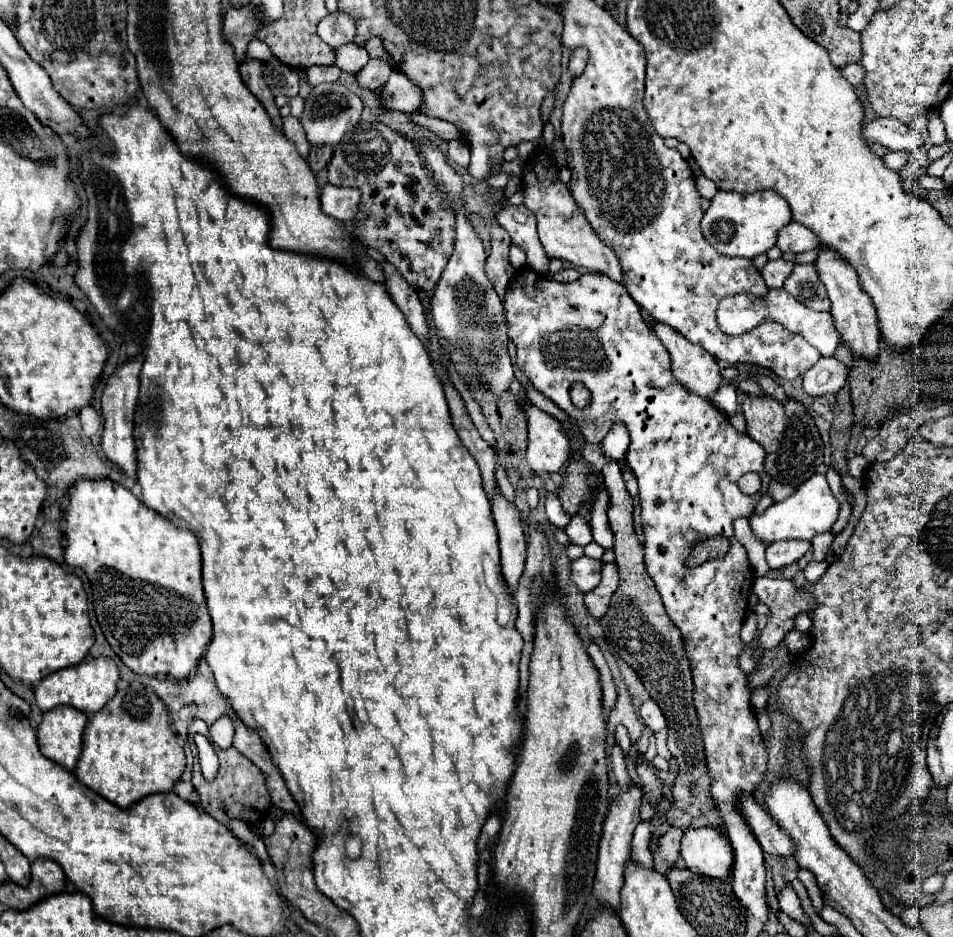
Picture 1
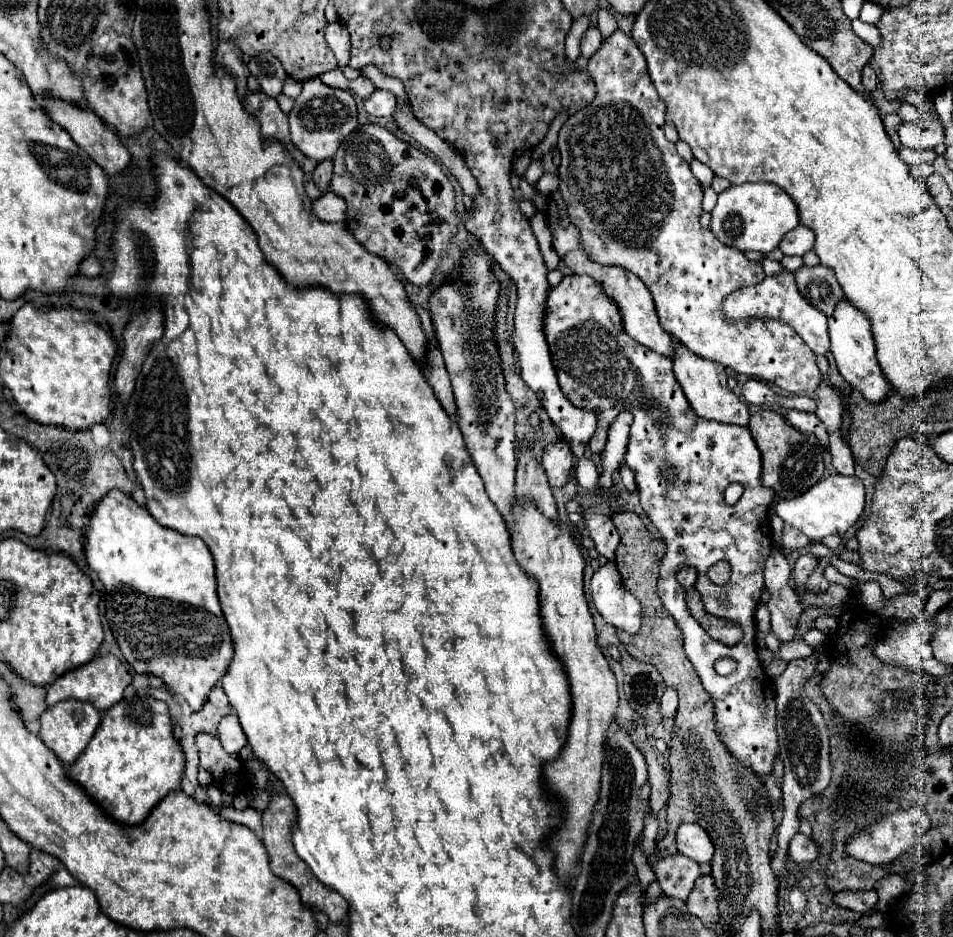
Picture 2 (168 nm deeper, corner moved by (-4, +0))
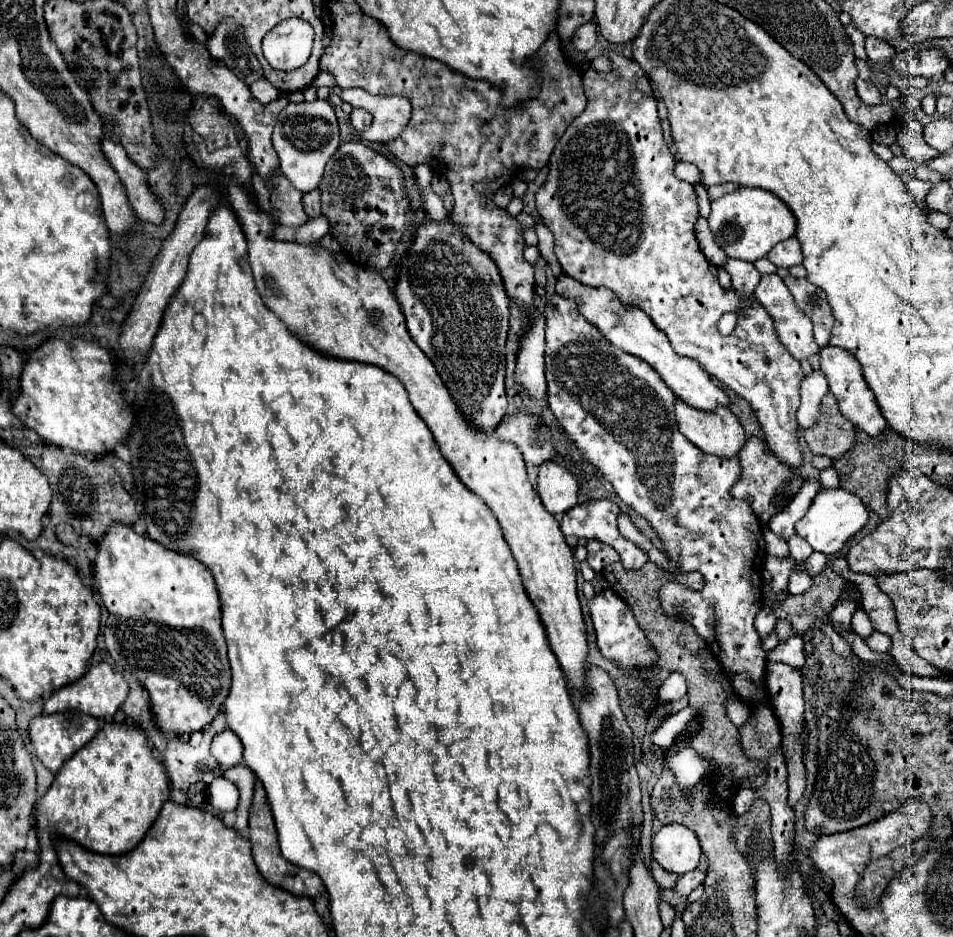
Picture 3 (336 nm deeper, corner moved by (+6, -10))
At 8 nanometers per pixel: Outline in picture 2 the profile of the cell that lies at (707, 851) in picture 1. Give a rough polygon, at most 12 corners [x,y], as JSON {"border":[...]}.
{"border":[[683,823],[675,831],[681,855],[709,863],[713,843],[697,823]]}

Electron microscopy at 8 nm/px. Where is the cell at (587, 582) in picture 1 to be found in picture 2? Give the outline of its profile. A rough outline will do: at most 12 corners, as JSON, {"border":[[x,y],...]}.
{"border":[[613,561],[591,579],[601,617],[629,635],[641,629],[641,603]]}

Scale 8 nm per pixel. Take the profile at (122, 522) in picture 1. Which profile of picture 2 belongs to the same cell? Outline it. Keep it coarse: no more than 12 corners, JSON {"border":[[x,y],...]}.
{"border":[[113,489],[85,555],[127,663],[199,711],[233,659],[215,563]]}

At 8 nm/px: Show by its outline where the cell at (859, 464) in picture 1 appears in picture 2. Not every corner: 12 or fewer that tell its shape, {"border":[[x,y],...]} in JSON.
{"border":[[831,475],[775,513],[811,541],[845,535],[865,511],[859,477]]}

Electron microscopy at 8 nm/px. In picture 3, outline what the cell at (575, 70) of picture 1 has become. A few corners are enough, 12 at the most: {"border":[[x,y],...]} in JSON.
{"border":[[585,23],[573,35],[577,51],[587,53],[597,39],[595,23]]}

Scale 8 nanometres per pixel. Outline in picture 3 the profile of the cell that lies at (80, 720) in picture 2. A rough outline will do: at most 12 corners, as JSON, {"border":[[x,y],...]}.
{"border":[[37,715],[29,737],[53,773],[93,735],[95,717]]}

